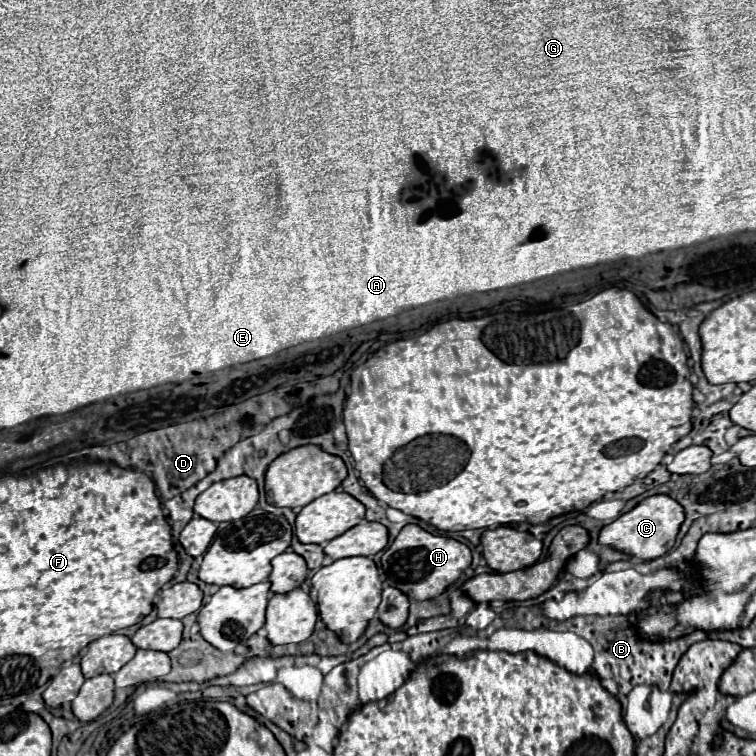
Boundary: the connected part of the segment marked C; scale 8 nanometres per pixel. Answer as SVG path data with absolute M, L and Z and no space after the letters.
M650 495L650 497L642 499L630 511L622 513L612 523L604 525L600 529L598 543L608 545L626 555L634 555L640 561L652 561L656 557L662 557L666 551L670 551L674 547L682 521L684 521L684 509L680 507L680 503L676 503L668 495Z

